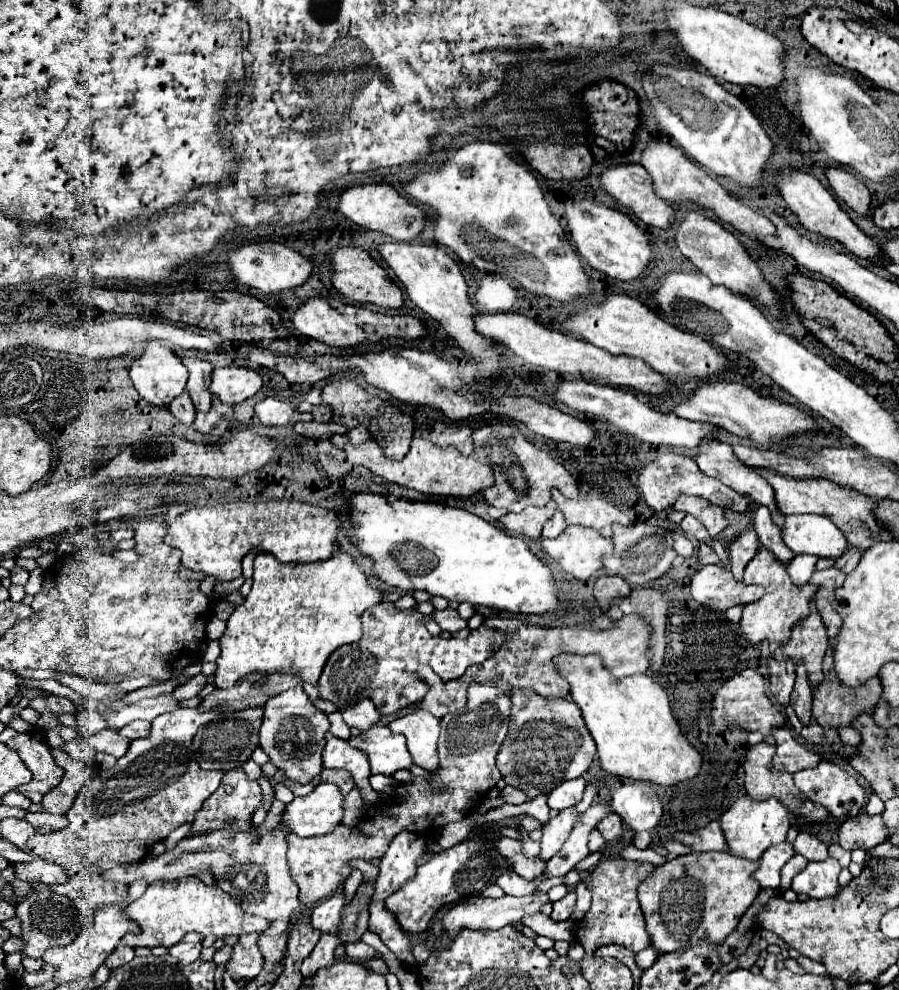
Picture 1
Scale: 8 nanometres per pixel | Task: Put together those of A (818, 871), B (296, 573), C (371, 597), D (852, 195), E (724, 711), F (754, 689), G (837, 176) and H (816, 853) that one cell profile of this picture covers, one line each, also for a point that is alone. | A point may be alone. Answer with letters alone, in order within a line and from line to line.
A
B C
D G
E F
H

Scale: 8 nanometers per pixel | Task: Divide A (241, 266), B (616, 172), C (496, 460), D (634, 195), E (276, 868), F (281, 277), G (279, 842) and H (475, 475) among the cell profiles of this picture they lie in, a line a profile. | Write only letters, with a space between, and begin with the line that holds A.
A F
B D
C
E G
H

